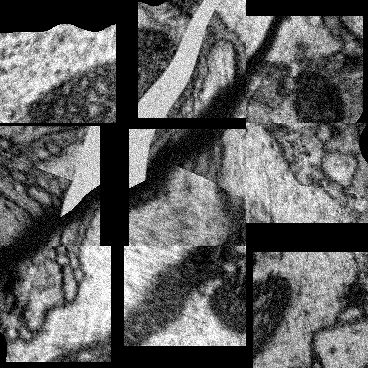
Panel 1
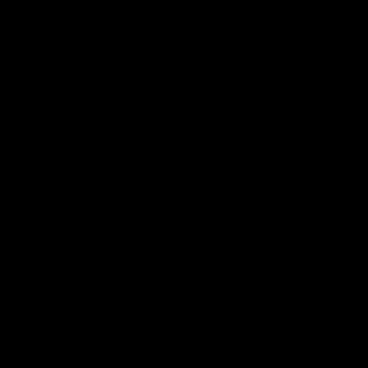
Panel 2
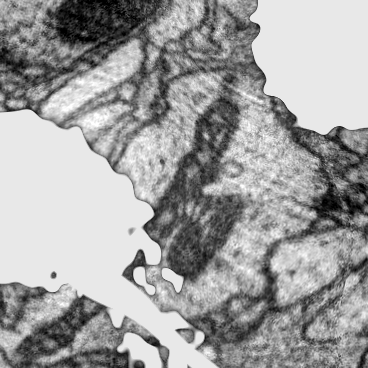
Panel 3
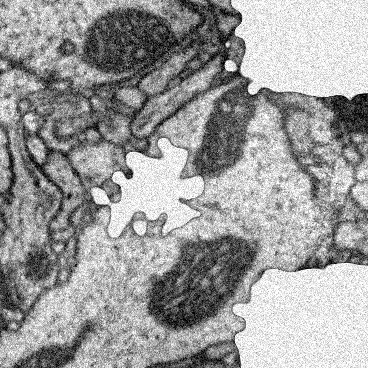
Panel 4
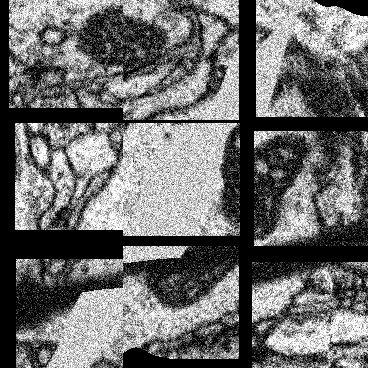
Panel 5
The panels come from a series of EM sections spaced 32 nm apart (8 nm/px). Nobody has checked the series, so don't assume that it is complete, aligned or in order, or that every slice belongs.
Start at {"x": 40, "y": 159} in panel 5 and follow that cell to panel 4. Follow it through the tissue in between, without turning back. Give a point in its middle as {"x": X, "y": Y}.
{"x": 37, "y": 147}

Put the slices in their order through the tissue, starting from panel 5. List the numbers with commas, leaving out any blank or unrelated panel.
5, 4, 1, 3

